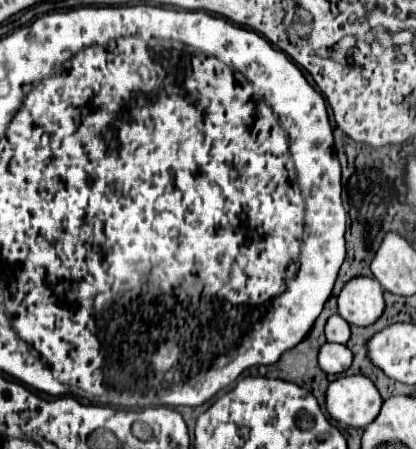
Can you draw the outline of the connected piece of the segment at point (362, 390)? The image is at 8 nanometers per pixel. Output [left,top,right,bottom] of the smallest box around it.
[327,375,383,427]

